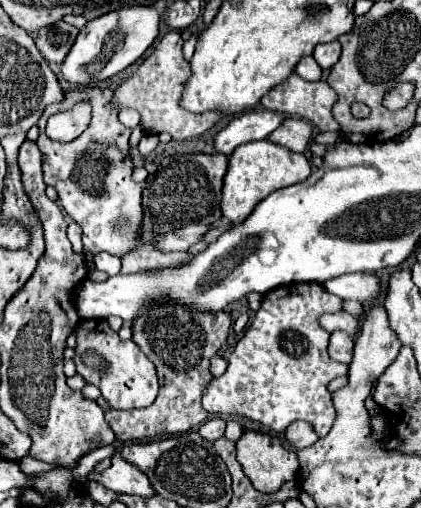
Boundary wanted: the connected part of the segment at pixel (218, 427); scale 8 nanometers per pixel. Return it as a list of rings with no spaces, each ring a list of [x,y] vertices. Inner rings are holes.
[[[211,418],[207,420],[201,428],[199,428],[199,434],[205,438],[205,440],[211,440],[215,442],[217,438],[221,438],[225,434],[225,426],[227,422],[223,418]]]

